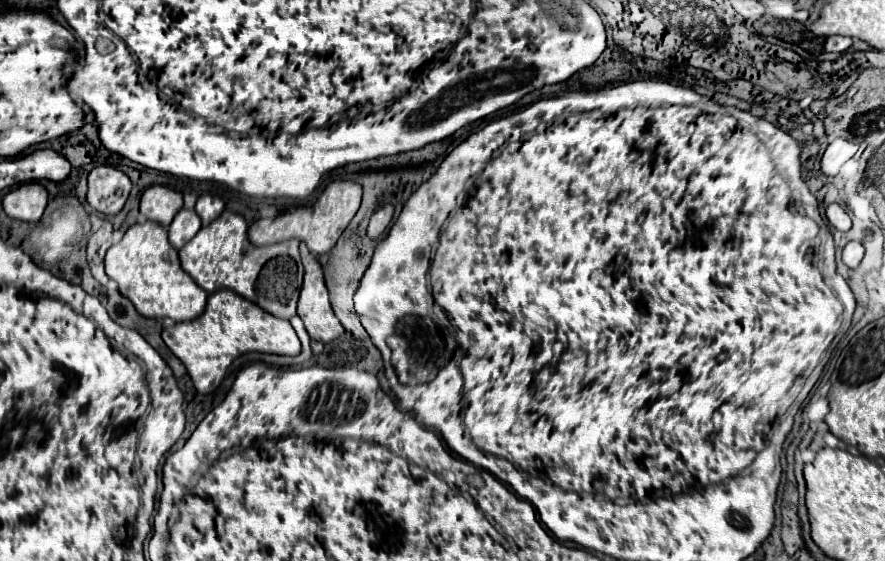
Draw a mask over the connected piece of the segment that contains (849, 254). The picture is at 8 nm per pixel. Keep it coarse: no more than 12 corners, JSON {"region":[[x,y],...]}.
{"region":[[848,242],[842,250],[846,266],[858,268],[864,258],[862,242]]}

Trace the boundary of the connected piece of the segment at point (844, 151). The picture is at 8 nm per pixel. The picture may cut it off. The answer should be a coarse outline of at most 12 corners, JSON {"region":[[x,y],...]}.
{"region":[[834,140],[822,156],[822,172],[836,176],[858,144]]}

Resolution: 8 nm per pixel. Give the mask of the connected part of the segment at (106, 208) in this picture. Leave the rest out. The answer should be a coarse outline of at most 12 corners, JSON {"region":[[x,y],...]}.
{"region":[[96,166],[88,178],[88,204],[118,214],[130,178],[114,166]]}

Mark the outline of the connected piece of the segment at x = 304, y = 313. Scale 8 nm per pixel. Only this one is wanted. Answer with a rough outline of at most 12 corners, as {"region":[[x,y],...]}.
{"region":[[300,244],[304,284],[296,314],[326,344],[344,332],[320,262]]}

